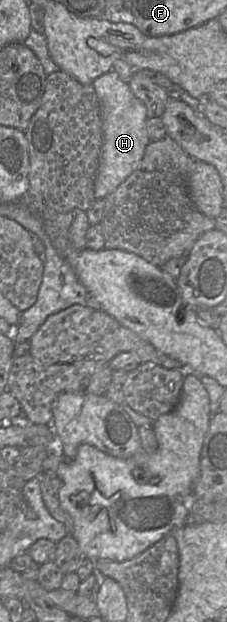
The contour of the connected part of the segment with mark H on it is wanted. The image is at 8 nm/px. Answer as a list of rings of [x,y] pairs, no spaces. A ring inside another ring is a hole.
[[[109,71],[96,78],[92,86],[97,94],[101,106],[102,119],[102,146],[94,185],[94,196],[96,200],[103,200],[116,191],[118,186],[124,182],[139,166],[145,149],[150,143],[147,132],[147,109],[145,105],[132,93],[129,84],[122,81],[118,73]]]

